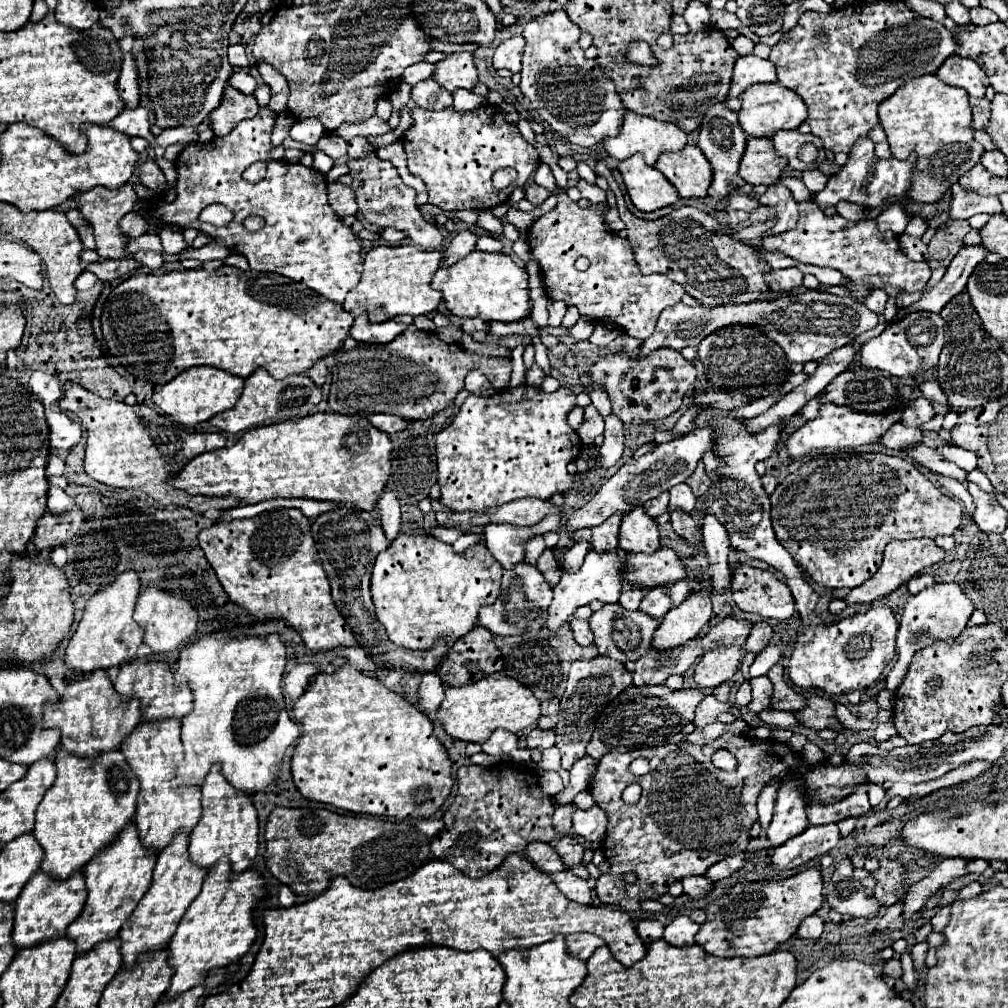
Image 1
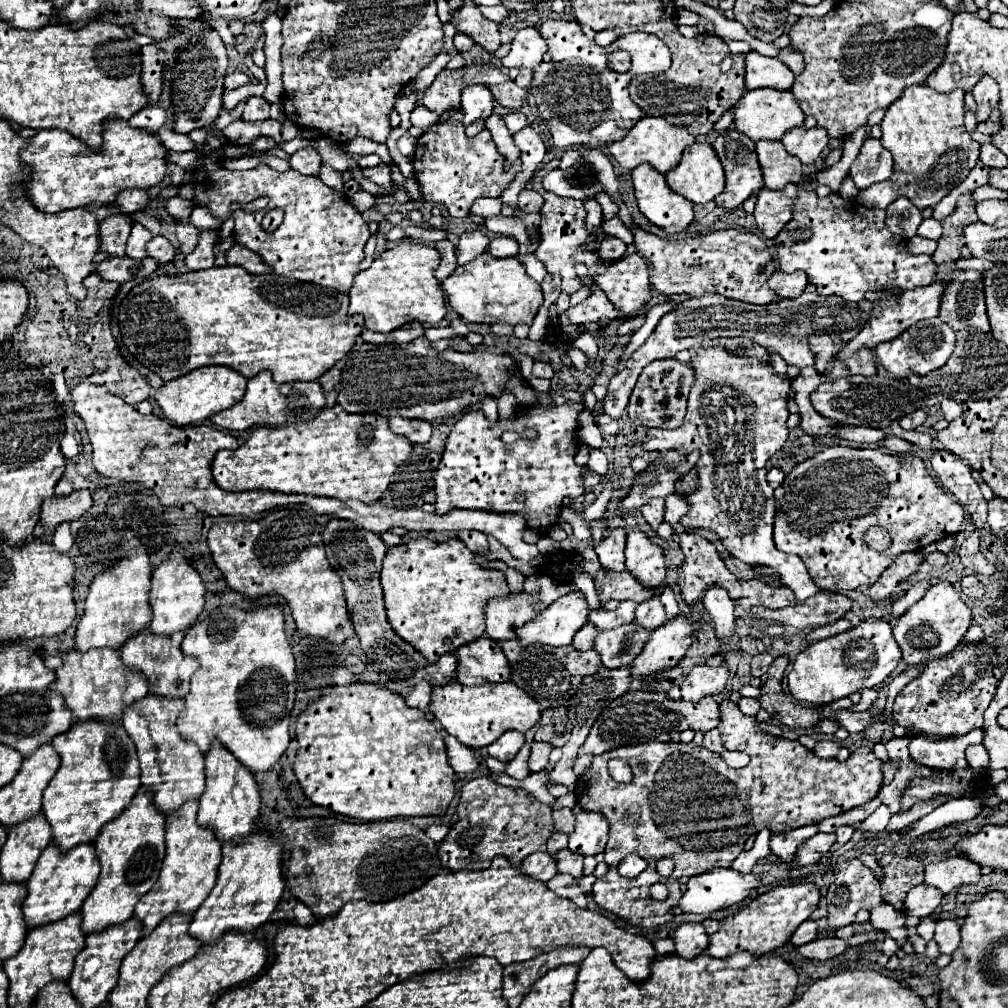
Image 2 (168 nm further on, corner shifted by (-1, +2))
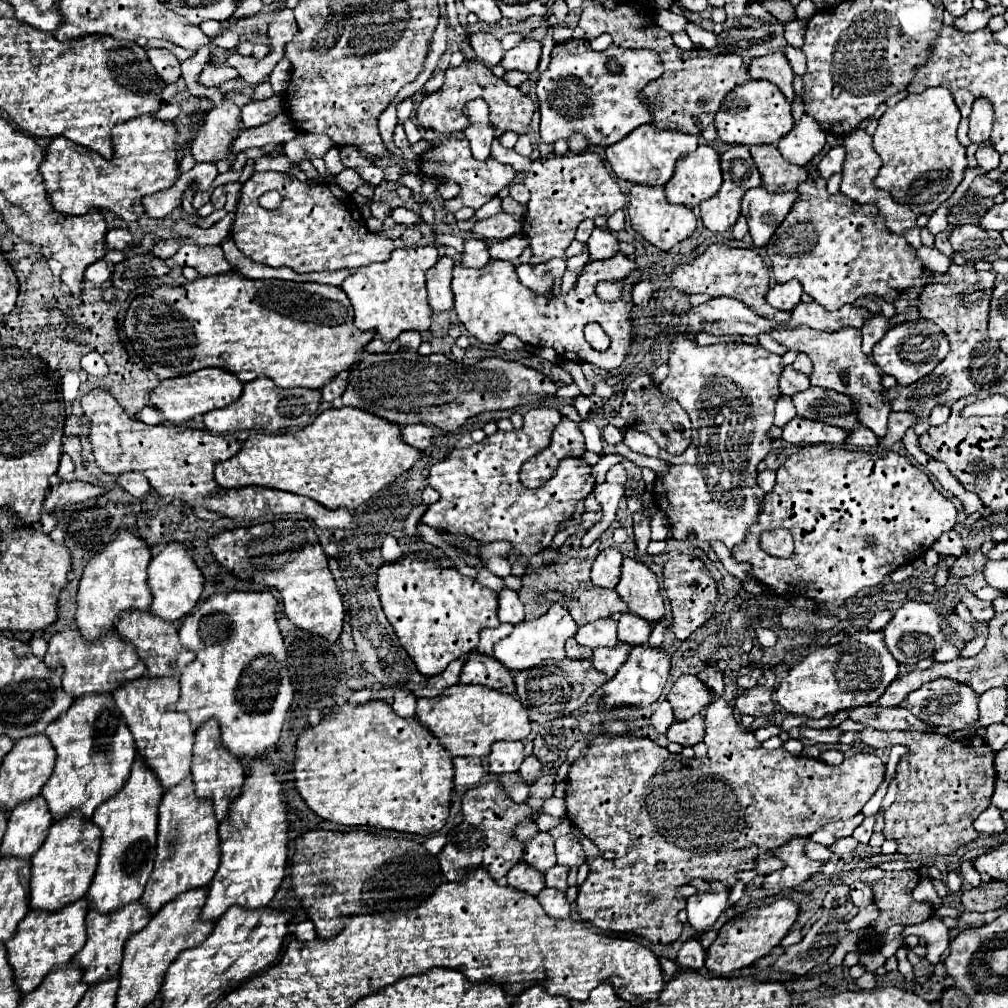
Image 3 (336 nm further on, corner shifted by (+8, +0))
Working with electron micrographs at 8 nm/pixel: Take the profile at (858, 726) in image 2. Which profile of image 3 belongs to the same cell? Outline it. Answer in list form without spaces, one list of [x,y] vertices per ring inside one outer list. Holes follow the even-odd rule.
[[[863,728],[861,740],[873,748],[887,748],[895,744],[909,746],[909,754],[901,756],[897,766],[897,784],[899,792],[895,802],[885,810],[885,838],[893,838],[899,842],[901,854],[953,854],[959,846],[969,844],[979,834],[973,828],[973,820],[991,804],[993,788],[995,788],[995,770],[993,770],[993,750],[989,744],[979,738],[971,736],[963,742],[951,742],[947,736],[935,732],[913,732],[913,730],[893,730],[893,732],[879,732],[875,728]]]

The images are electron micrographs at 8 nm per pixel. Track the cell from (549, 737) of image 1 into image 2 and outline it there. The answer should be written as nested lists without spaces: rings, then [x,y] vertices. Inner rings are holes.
[[[532,742],[532,754],[530,754],[530,772],[542,772],[548,766],[548,756],[552,752],[552,746],[546,742]]]

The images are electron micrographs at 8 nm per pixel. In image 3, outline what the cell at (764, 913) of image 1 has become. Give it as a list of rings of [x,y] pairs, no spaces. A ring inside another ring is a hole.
[[[779,898],[769,906],[753,908],[733,920],[725,922],[723,928],[719,930],[715,942],[707,950],[705,968],[713,974],[731,974],[739,968],[751,966],[755,960],[759,960],[761,956],[767,956],[775,946],[779,946],[783,936],[795,924],[797,916],[799,916],[799,904],[791,898]]]

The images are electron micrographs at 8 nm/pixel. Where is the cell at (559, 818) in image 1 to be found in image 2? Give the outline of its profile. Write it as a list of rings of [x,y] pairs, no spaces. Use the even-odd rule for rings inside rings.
[[[554,832],[554,834],[548,838],[548,842],[546,842],[546,852],[554,858],[560,850],[566,848],[566,844],[568,844],[568,836],[566,836],[566,834],[560,834],[560,832]]]

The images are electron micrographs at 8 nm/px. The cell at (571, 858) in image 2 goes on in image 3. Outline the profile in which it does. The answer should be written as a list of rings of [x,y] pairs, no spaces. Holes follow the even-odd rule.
[[[555,864],[551,870],[545,872],[545,884],[549,888],[559,888],[559,890],[567,890],[567,866],[559,866]]]

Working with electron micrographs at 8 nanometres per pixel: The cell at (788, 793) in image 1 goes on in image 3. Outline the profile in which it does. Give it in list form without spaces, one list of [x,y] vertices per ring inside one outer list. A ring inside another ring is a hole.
[[[791,838],[791,842],[779,846],[779,850],[773,850],[773,856],[777,856],[781,862],[785,862],[783,870],[771,872],[763,880],[763,888],[779,888],[779,890],[791,890],[799,884],[803,884],[811,874],[819,870],[819,862],[809,860],[805,856],[805,844],[809,838]]]

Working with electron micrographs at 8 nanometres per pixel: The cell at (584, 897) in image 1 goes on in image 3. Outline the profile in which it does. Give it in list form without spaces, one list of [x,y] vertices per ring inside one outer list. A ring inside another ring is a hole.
[[[543,888],[539,894],[537,894],[539,902],[543,904],[545,912],[553,918],[569,918],[569,912],[571,912],[571,904],[567,902],[567,896],[565,892],[561,890],[551,890],[551,888]]]

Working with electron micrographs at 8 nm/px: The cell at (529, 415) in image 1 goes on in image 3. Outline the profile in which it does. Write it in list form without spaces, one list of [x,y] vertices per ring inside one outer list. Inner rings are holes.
[[[535,408],[523,416],[523,428],[519,430],[497,430],[483,442],[473,442],[465,434],[447,458],[431,464],[427,480],[441,498],[427,508],[421,522],[439,532],[467,534],[479,542],[509,540],[513,546],[511,560],[519,554],[533,556],[549,548],[557,524],[571,518],[577,500],[585,498],[595,486],[591,466],[581,458],[563,458],[555,474],[535,490],[521,484],[519,470],[523,462],[549,446],[551,432],[559,422],[561,414],[555,408]]]

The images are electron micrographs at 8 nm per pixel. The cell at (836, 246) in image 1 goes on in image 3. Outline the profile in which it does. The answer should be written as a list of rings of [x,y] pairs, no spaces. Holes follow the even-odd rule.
[[[821,178],[801,182],[797,194],[791,212],[767,244],[777,282],[797,278],[817,304],[833,312],[867,294],[879,294],[893,302],[923,274],[915,248],[885,228],[875,206],[859,204],[841,192],[827,194]]]

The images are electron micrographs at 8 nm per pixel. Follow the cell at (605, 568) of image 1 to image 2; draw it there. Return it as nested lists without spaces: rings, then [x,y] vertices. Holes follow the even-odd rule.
[[[572,592],[558,598],[542,614],[518,628],[516,638],[524,648],[530,644],[560,648],[572,644],[574,634],[586,622],[586,598],[582,592]]]

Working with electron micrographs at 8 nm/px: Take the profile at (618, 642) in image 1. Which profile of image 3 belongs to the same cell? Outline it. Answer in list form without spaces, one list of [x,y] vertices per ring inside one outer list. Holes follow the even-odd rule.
[[[621,642],[613,648],[595,648],[591,662],[593,662],[595,670],[603,672],[607,676],[607,680],[611,680],[615,676],[615,672],[619,670],[619,666],[627,660],[629,652],[631,652],[631,646],[621,644]]]

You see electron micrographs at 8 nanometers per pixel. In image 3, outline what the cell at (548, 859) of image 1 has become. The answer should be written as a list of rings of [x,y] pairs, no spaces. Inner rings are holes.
[[[523,860],[517,862],[513,866],[513,870],[507,874],[507,884],[517,890],[529,892],[533,896],[537,896],[539,890],[545,886],[543,874],[539,870],[535,870],[533,866],[527,866],[527,862],[523,862]]]

